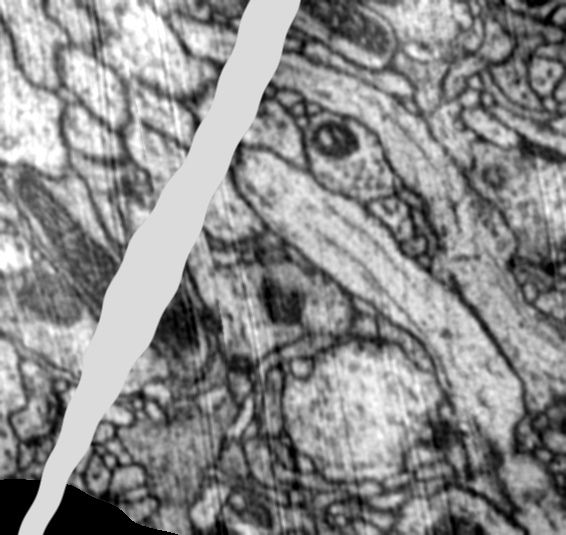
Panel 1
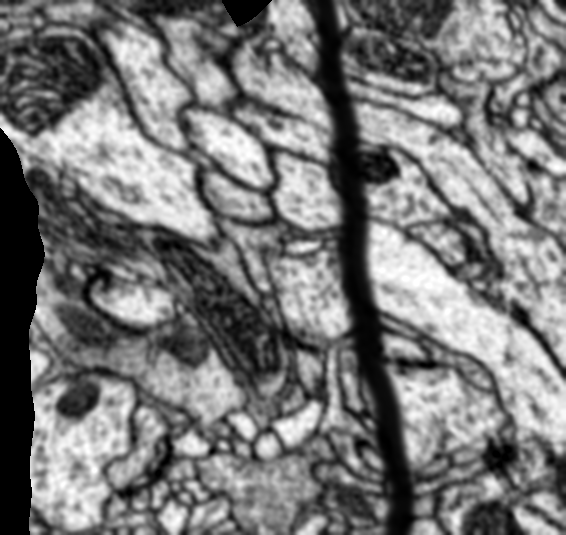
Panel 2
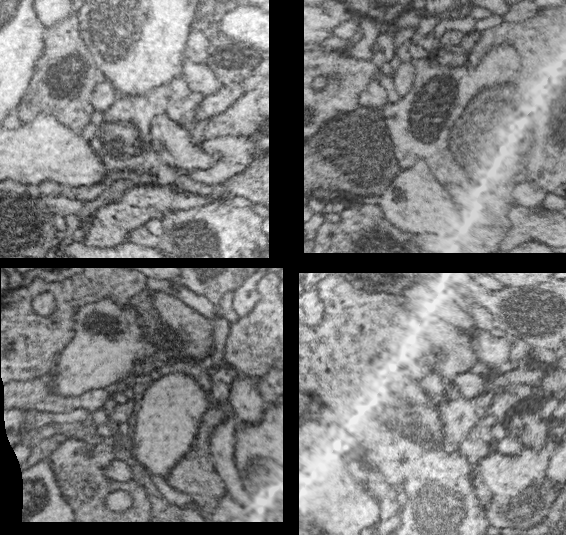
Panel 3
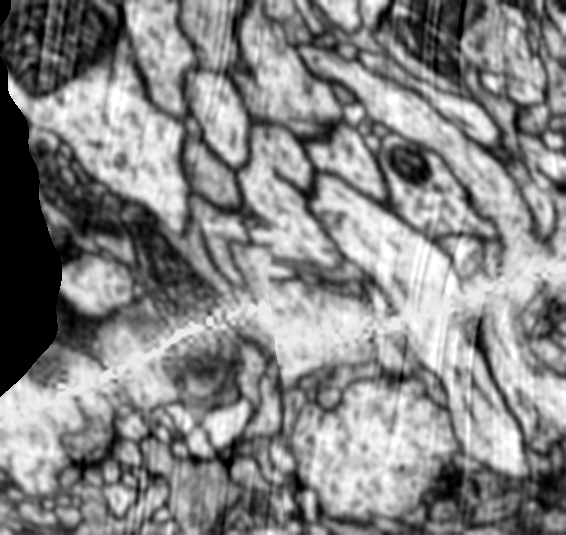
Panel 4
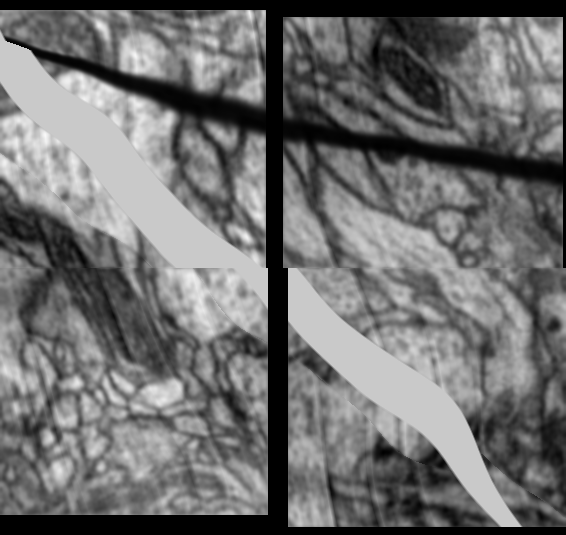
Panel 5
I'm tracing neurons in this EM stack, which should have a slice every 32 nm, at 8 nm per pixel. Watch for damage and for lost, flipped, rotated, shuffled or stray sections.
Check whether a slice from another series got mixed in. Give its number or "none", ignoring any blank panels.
3

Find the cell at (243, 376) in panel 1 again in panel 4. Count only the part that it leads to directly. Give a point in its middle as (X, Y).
(251, 366)

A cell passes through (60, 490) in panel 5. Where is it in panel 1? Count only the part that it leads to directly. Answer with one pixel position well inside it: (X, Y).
(96, 478)

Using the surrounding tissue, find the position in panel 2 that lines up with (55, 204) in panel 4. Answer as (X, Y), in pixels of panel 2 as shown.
(68, 233)

